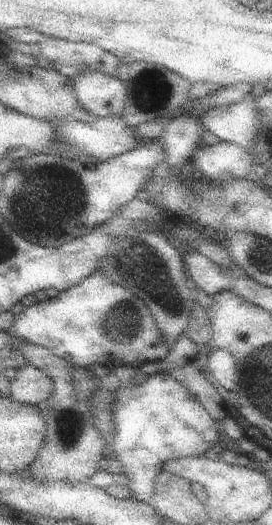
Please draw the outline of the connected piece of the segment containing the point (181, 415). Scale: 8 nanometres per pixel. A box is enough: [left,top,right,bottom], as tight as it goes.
[112,373,222,504]

